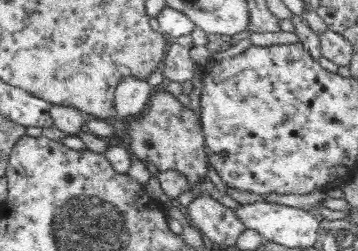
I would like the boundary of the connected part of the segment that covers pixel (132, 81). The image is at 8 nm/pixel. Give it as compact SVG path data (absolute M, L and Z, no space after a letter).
M124 78L115 92L117 115L132 118L142 117L149 109L152 88L138 78Z

